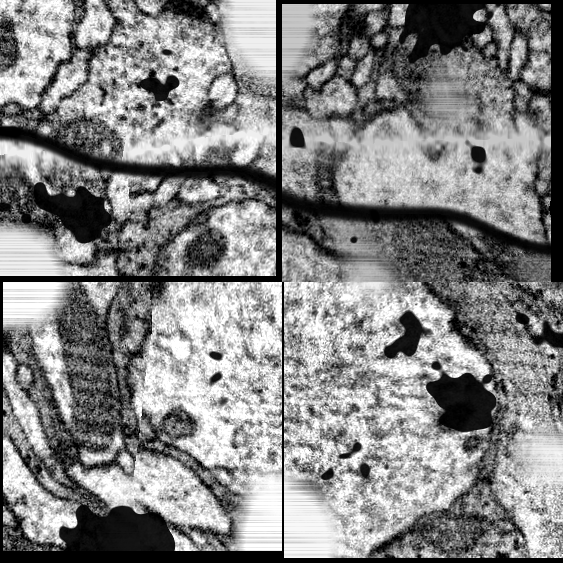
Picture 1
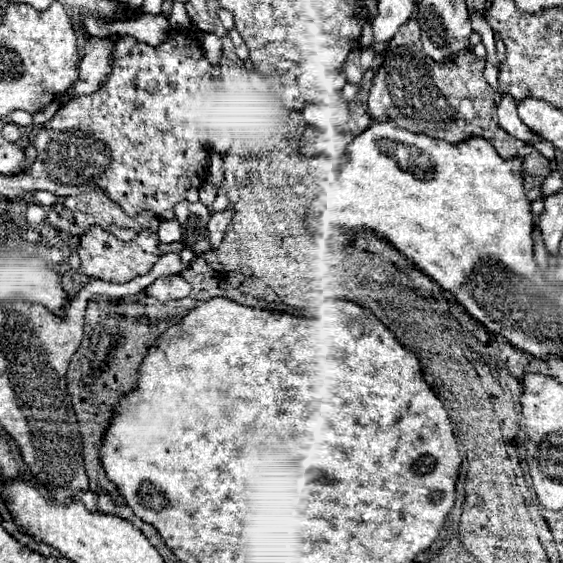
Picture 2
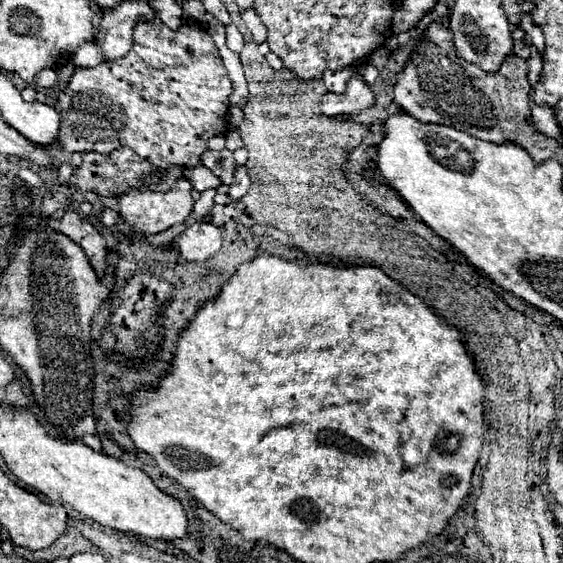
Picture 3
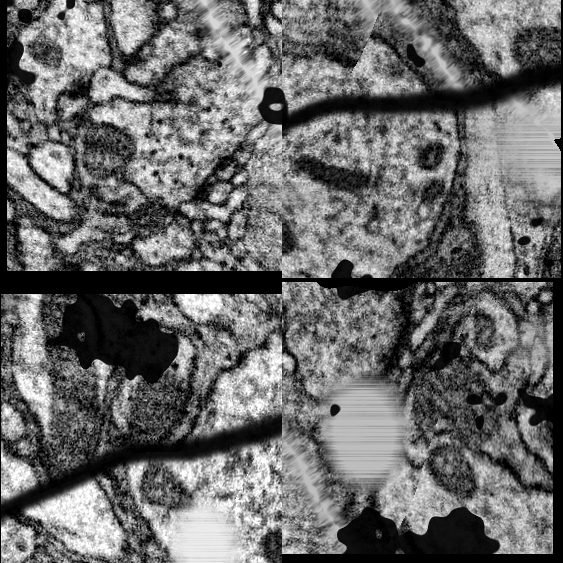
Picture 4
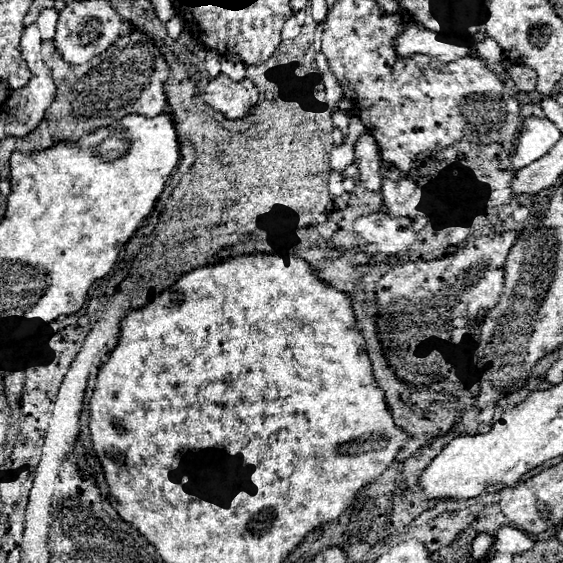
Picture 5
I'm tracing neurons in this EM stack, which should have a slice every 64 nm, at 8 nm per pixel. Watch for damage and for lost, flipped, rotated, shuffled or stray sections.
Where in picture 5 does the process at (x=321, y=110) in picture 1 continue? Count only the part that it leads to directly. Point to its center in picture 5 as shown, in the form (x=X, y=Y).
(x=235, y=100)

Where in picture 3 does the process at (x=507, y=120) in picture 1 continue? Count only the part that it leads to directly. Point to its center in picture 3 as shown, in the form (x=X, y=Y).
(x=440, y=87)

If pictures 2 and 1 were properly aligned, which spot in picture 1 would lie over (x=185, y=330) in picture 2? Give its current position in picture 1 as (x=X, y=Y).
(x=212, y=247)

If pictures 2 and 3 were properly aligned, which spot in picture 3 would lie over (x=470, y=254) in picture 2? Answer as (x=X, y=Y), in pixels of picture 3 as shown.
(x=507, y=239)

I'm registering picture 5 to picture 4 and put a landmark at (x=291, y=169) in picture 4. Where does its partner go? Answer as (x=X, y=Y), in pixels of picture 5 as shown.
(x=258, y=447)

